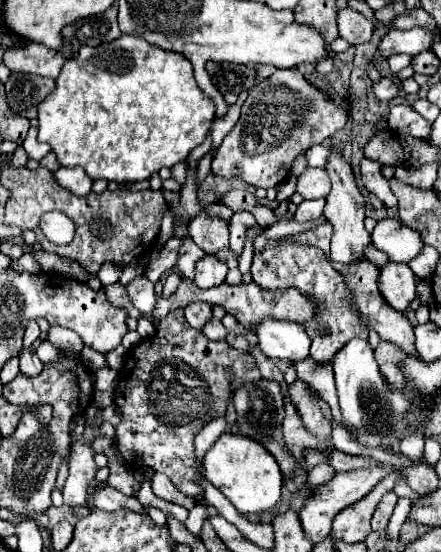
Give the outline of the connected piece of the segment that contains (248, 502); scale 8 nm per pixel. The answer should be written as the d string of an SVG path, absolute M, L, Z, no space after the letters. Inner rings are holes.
M222 433L216 439L204 455L204 477L244 515L268 511L282 495L282 471L276 459L262 445L256 445L254 439L248 439L242 433Z

